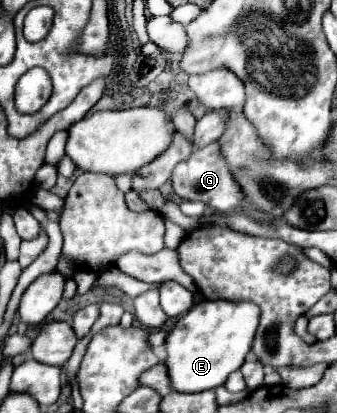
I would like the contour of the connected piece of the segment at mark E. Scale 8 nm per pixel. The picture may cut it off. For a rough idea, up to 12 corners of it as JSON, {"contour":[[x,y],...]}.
{"contour":[[203,300],[165,338],[171,390],[239,370],[259,324],[251,302]]}

